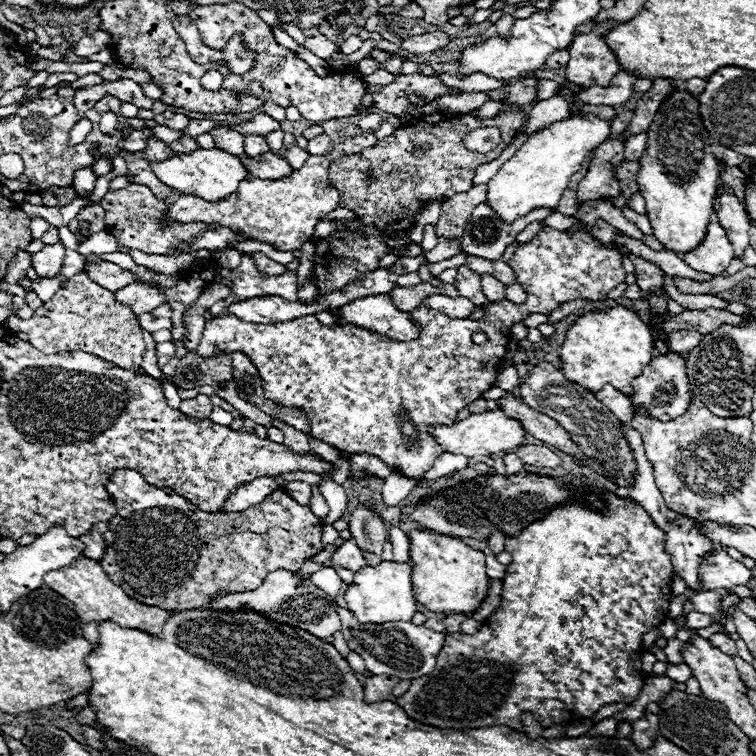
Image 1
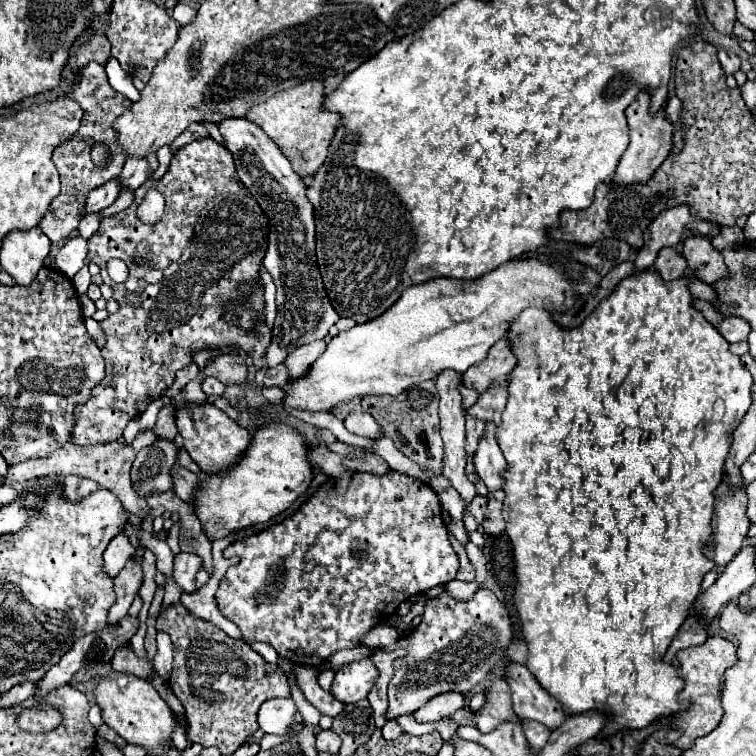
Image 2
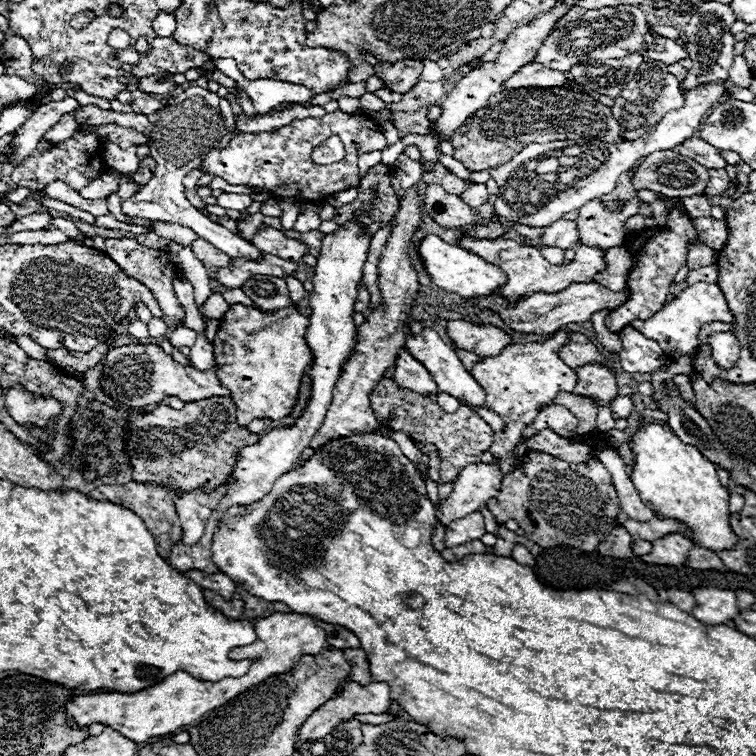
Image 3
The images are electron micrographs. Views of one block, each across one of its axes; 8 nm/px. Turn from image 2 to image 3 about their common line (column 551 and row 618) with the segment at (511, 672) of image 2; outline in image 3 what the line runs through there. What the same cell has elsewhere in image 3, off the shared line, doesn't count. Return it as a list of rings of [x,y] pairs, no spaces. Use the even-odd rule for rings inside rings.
[[[696,588],[696,608],[690,612],[698,622],[718,626],[734,618],[740,610],[736,606],[736,592],[720,588]]]

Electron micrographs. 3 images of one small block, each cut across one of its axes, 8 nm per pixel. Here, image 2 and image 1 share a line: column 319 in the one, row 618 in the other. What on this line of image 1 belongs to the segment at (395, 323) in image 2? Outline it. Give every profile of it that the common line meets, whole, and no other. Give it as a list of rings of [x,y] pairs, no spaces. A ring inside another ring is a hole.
[[[382,560],[376,568],[366,566],[354,574],[354,582],[346,592],[348,610],[360,622],[410,622],[416,614],[416,600],[412,594],[412,562],[386,562]]]

